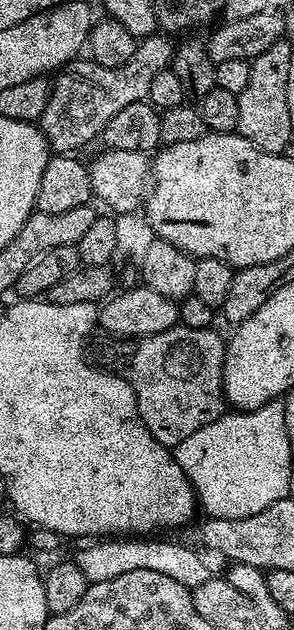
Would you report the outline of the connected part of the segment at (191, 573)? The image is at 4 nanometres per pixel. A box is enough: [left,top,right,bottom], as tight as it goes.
[74,538,212,589]

